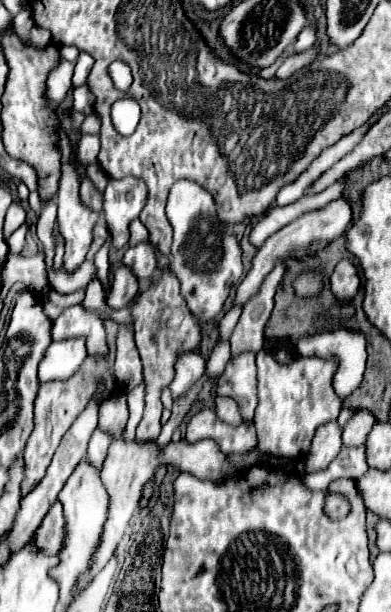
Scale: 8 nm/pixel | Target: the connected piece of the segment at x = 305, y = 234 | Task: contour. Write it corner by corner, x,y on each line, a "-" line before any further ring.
340,197
340,199
328,203
328,205
322,207
322,209
316,209
316,211
310,211
310,213
300,215
298,219
294,219
292,223
288,223
286,227
282,227
278,233
274,233
272,237
268,237
266,243
264,243
264,245
260,247
260,251
256,253
256,257
254,257
254,261
252,261
250,273
246,275
246,279
244,279
244,281
240,283
240,287
238,287
236,303
242,303
242,305
244,305
244,303
258,291
260,283
264,281
264,277
272,271
272,267
274,267
274,263
276,263
276,257
286,257
288,251
298,249
298,247
306,247
306,245
310,245
312,241
330,243
330,241
334,241
334,239
338,239
338,237
342,237
342,235
346,233
350,221
352,221
350,203
348,203
346,197

